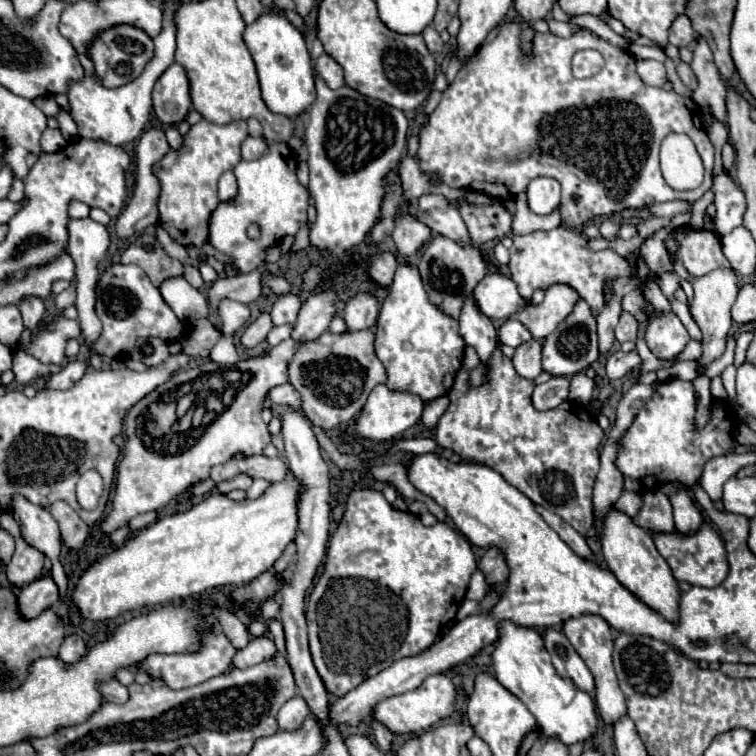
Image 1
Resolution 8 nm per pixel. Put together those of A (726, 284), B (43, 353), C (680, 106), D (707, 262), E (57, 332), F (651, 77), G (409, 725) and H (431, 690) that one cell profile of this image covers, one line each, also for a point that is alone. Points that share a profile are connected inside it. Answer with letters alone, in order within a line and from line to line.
A
B E
C
D
F
G H

